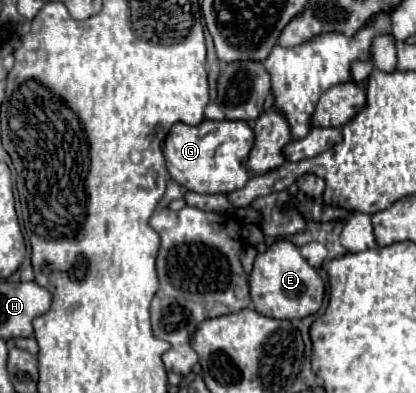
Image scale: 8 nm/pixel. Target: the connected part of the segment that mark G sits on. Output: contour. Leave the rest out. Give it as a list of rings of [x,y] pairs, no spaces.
[[[202,120],[198,126],[176,122],[164,142],[164,158],[170,178],[186,190],[198,194],[230,194],[250,180],[246,170],[248,154],[254,146],[254,132],[244,120]]]

